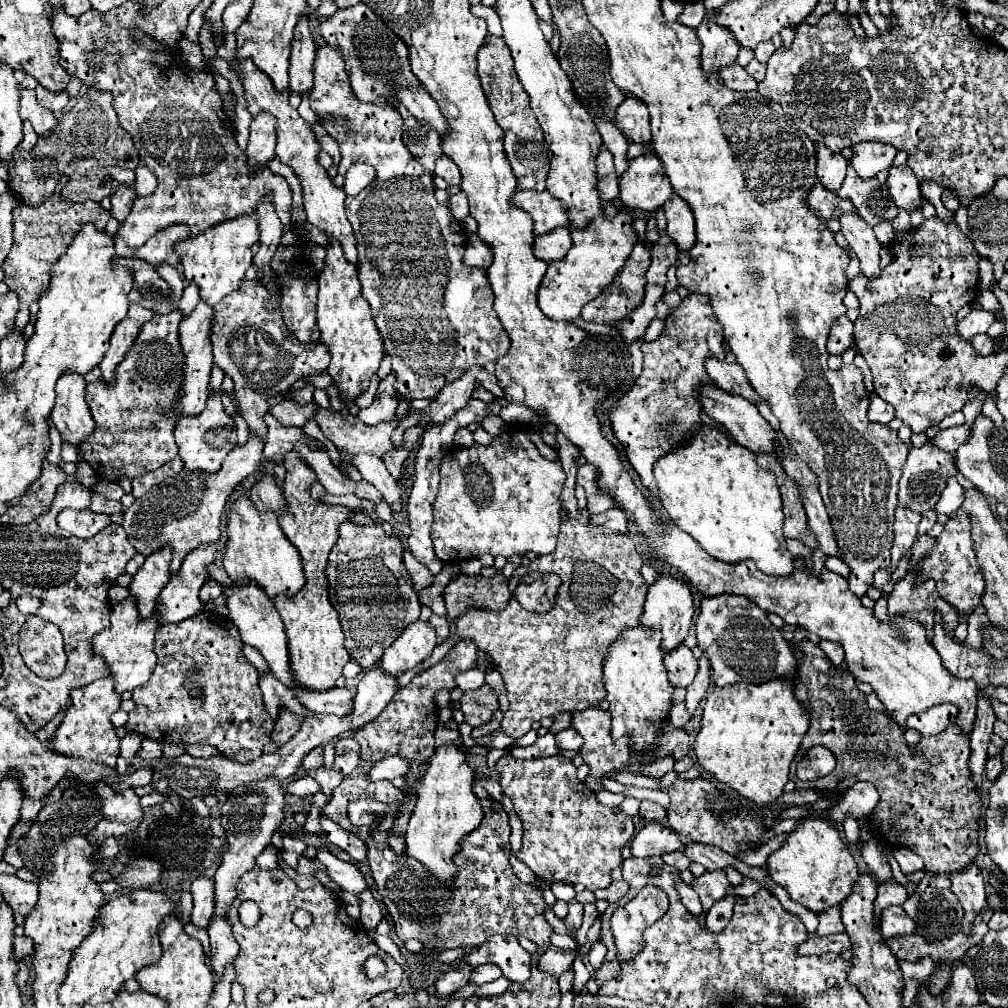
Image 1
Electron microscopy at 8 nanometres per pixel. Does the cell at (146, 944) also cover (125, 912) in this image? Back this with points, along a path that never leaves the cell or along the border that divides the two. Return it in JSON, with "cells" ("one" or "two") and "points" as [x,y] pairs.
{"cells":"one","points":[[136,916]]}

